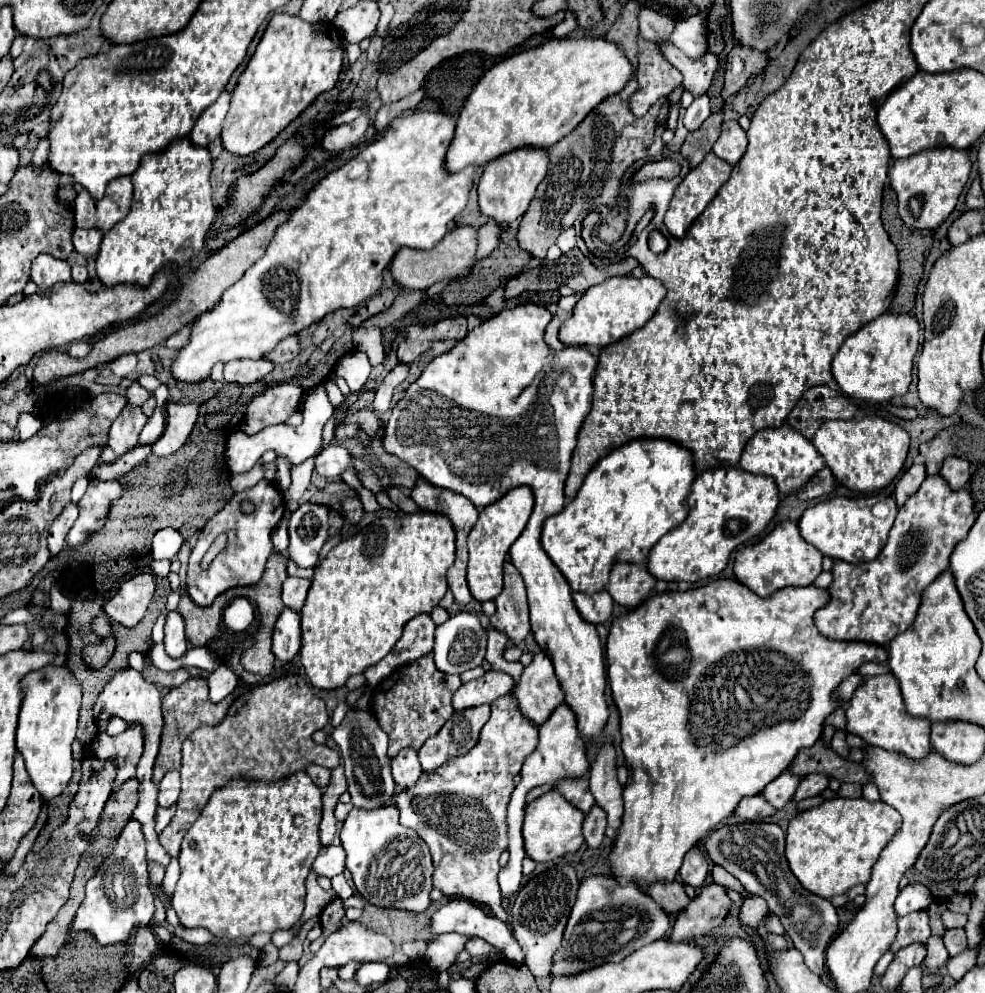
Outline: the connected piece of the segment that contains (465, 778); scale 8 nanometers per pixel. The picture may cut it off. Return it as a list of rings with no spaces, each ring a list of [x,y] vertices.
[[[513,693],[501,695],[497,701],[491,703],[491,719],[481,729],[481,737],[477,745],[461,755],[451,757],[441,765],[441,769],[423,771],[417,783],[409,789],[403,789],[397,795],[397,809],[401,811],[401,825],[415,829],[417,835],[429,845],[433,857],[433,887],[443,891],[447,897],[465,897],[475,903],[489,905],[493,911],[501,907],[501,889],[497,883],[499,873],[499,855],[507,849],[507,835],[505,835],[505,811],[509,797],[515,789],[513,777],[521,771],[525,757],[537,745],[537,727],[517,709],[517,701]]]

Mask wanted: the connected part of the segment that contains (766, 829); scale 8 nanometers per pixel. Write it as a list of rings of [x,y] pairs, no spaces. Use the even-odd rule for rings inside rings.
[[[737,823],[725,825],[713,831],[707,839],[707,853],[713,863],[725,867],[741,885],[763,897],[769,905],[769,911],[777,915],[785,927],[785,933],[791,937],[793,945],[803,953],[805,965],[821,975],[825,967],[825,949],[839,929],[839,919],[835,907],[829,899],[823,899],[815,893],[809,893],[789,869],[785,859],[785,833],[777,823]]]

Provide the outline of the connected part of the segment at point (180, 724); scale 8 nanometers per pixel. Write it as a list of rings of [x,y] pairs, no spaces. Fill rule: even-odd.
[[[191,677],[189,681],[185,681],[181,687],[171,689],[165,697],[163,697],[163,717],[165,717],[165,729],[161,735],[161,749],[155,761],[155,771],[153,771],[153,781],[159,783],[161,777],[171,771],[171,769],[179,769],[179,761],[181,761],[181,743],[185,741],[185,737],[197,729],[201,723],[219,723],[229,705],[233,703],[233,695],[225,697],[221,703],[213,703],[209,699],[209,687],[207,687],[207,679],[205,677]]]

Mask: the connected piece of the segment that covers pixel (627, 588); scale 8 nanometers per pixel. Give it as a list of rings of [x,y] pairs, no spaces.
[[[619,561],[617,565],[613,565],[611,579],[605,589],[619,605],[633,609],[641,605],[649,595],[653,595],[655,583],[657,581],[651,577],[645,563],[635,565],[635,563]]]

